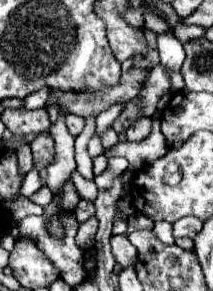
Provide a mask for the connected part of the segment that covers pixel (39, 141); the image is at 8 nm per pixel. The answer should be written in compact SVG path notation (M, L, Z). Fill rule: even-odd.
M40 134L40 136L36 136L32 142L30 142L30 146L32 146L32 156L34 156L34 166L36 168L46 168L46 166L50 166L52 162L54 162L54 140L50 138L50 136L46 136L46 134Z

